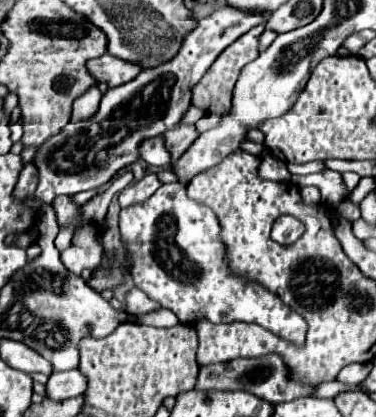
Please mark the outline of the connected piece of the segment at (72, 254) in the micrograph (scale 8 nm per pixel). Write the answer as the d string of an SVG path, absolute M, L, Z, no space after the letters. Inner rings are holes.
M87 224L77 230L73 238L73 246L61 254L61 260L69 272L79 276L83 268L99 266L103 248L97 242L97 234L99 234L99 228L95 224Z

